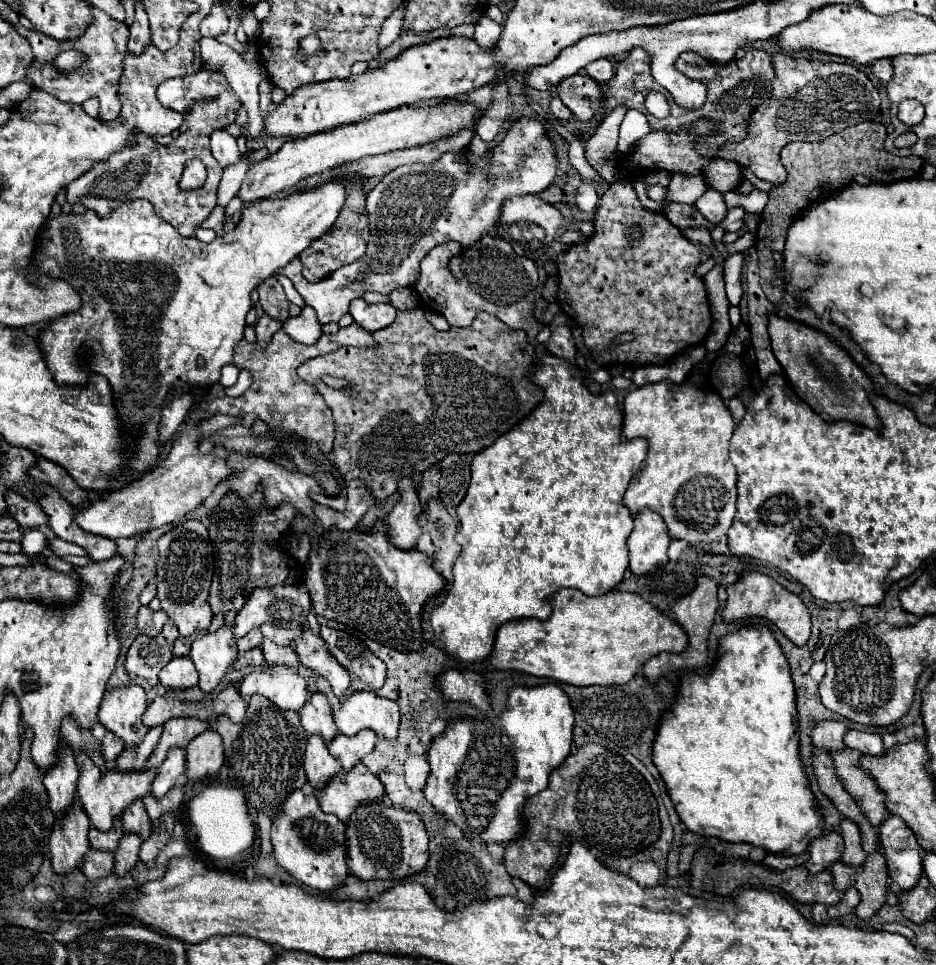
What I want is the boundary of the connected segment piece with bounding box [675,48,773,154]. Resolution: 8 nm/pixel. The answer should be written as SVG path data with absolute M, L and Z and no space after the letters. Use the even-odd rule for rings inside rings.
M751 48L745 52L741 60L731 60L727 64L715 64L699 56L697 52L685 52L677 58L675 66L689 78L701 80L707 86L707 102L699 108L699 116L709 116L717 120L717 126L719 126L717 134L699 142L699 152L711 154L715 148L719 148L727 140L743 140L745 138L745 118L771 92L773 66L771 66L769 54L765 50Z

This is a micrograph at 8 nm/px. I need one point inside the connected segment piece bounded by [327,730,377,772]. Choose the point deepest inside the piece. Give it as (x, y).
(349, 751)

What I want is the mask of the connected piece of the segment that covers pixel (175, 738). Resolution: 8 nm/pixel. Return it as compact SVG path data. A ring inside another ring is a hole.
M173 718L163 726L163 734L159 738L157 748L147 760L147 768L159 768L169 752L169 748L187 748L187 744L205 732L209 724L199 722L199 720L189 720L189 718Z

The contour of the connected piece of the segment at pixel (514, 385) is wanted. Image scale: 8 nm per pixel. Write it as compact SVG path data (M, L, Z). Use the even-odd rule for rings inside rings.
M415 308L415 310L405 310L405 312L397 312L397 318L395 322L389 326L389 328L381 328L377 332L373 332L373 338L375 338L375 346L371 348L355 348L355 346L343 346L331 354L325 354L325 356L317 356L317 358L311 358L307 360L305 364L299 366L299 376L313 384L317 388L317 392L323 396L323 400L327 402L327 406L333 410L333 418L335 418L335 442L333 442L333 454L335 454L335 464L337 468L341 468L341 474L345 476L345 482L347 482L347 508L343 510L343 514L333 514L331 508L317 508L315 514L317 518L321 520L321 524L325 528L329 526L335 526L339 530L351 530L359 520L361 516L367 512L369 506L373 504L379 504L383 502L389 494L393 494L399 486L399 480L403 478L413 478L417 474L423 474L427 468L431 468L433 464L437 464L439 460L443 460L445 456L449 454L475 454L487 446L491 446L499 436L507 434L511 428L515 428L521 420L525 420L543 400L543 388L537 386L533 380L531 380L531 374L537 366L537 360L535 360L535 348L527 342L527 336L525 332L521 330L513 330L509 328L507 324L503 324L497 316L489 314L489 312L479 312L473 320L471 326L467 328L451 328L447 332L439 332L437 328L433 328L425 316L423 316L423 310L421 308ZM321 376L333 376L333 378L343 378L347 382L347 388L345 390L335 390L331 386L327 386Z

